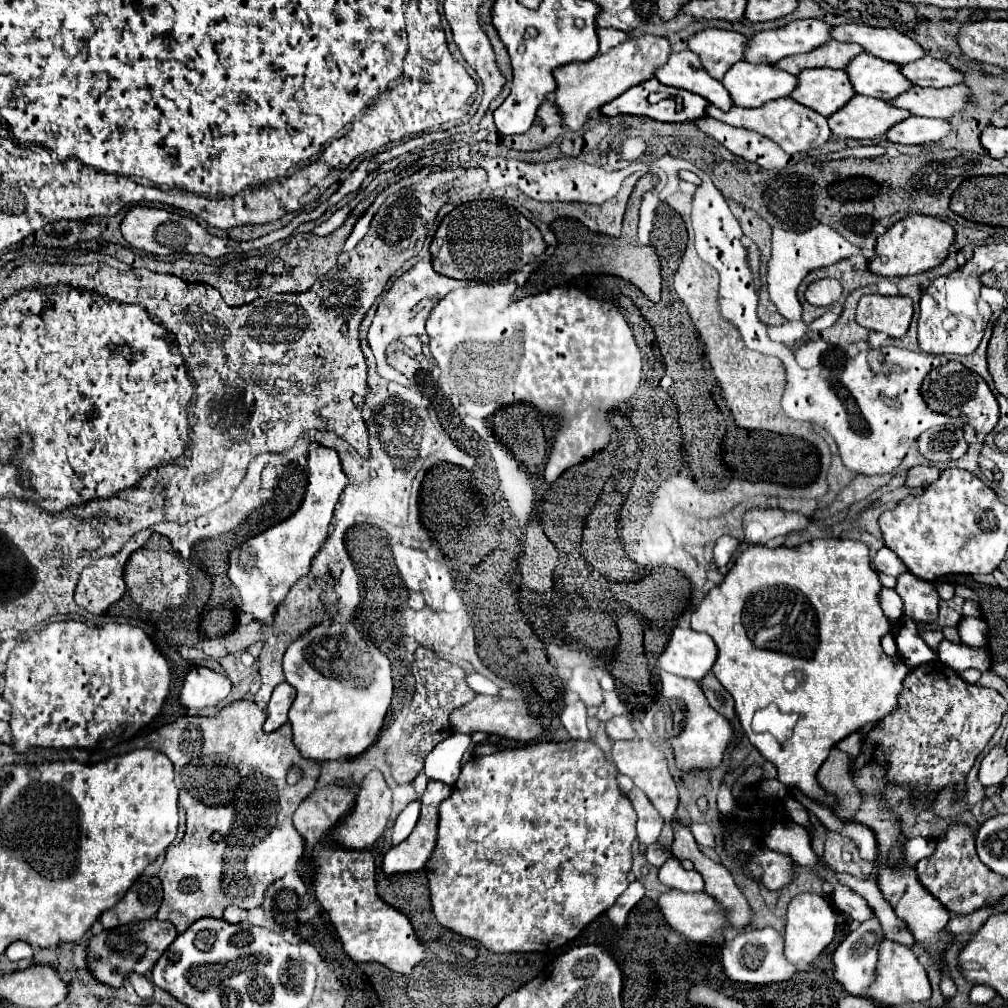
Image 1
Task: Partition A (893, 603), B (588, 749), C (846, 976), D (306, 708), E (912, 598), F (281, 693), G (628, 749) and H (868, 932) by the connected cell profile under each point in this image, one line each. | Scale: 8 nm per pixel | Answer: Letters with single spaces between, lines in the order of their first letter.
A
B
C H
D
E
F
G

